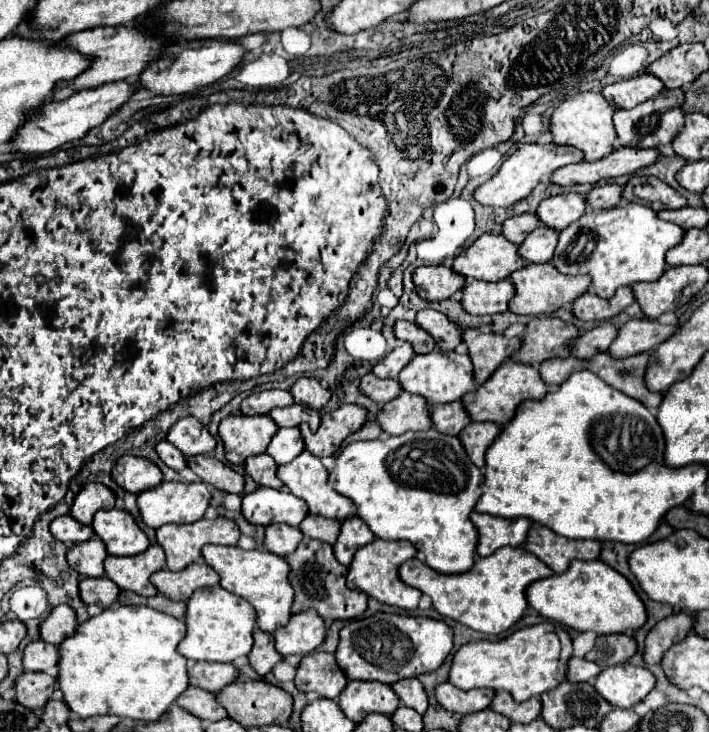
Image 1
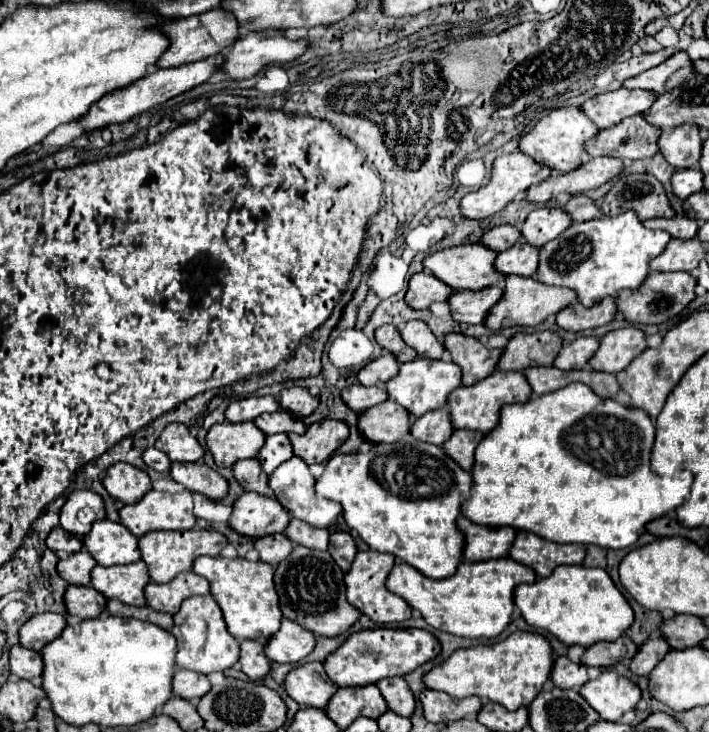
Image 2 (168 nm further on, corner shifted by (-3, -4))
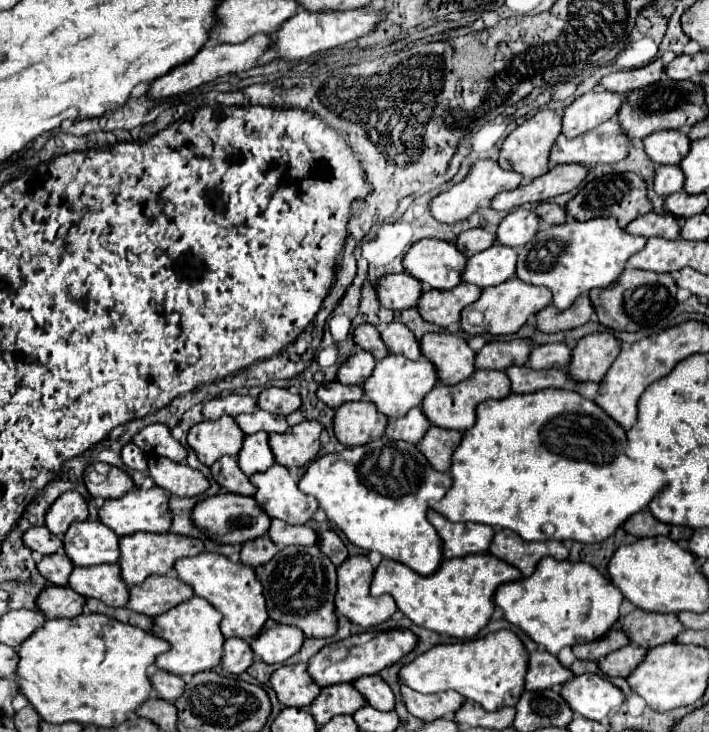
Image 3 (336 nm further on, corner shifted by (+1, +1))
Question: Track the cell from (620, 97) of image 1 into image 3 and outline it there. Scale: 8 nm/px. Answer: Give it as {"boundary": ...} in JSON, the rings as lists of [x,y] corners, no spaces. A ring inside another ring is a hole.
{"boundary":[[[592,90],[588,94],[582,94],[570,106],[564,108],[562,134],[566,138],[574,138],[614,118],[622,98],[626,96],[610,94],[608,90]]]}

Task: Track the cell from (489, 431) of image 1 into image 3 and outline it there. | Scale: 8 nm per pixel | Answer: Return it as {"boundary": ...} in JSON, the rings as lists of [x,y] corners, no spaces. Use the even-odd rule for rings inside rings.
{"boundary":[[[430,426],[416,448],[426,456],[426,460],[430,462],[430,466],[434,470],[448,472],[448,468],[450,468],[450,450],[454,450],[454,446],[458,446],[460,438],[462,438],[462,432]]]}

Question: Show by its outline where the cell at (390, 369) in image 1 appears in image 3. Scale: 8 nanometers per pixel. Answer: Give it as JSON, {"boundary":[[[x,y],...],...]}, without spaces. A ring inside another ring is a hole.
{"boundary":[[[358,350],[348,360],[344,360],[336,372],[336,380],[340,384],[362,384],[374,370],[374,356],[370,352]]]}

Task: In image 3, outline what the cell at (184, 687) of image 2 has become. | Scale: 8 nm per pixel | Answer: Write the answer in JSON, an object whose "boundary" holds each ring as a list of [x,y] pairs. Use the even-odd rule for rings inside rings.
{"boundary":[[[164,670],[152,672],[150,682],[152,682],[152,688],[158,692],[158,698],[168,700],[168,702],[174,702],[182,694],[182,690],[184,690],[182,678],[174,676],[174,674],[168,674]]]}

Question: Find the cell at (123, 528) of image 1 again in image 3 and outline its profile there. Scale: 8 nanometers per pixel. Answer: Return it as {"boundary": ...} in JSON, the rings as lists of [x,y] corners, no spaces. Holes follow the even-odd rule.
{"boundary":[[[102,522],[70,524],[64,534],[64,552],[74,566],[98,566],[118,562],[118,536]]]}

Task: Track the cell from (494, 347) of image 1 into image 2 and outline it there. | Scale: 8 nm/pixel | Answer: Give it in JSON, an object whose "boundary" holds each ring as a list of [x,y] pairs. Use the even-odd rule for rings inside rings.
{"boundary":[[[462,333],[446,335],[446,351],[450,351],[452,361],[462,369],[462,385],[474,385],[480,379],[496,371],[496,365],[502,357],[502,349],[488,349],[476,337]]]}

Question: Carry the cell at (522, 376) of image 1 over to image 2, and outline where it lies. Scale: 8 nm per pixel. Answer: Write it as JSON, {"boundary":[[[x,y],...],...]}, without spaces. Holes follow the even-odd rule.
{"boundary":[[[494,371],[486,379],[478,381],[476,385],[470,387],[458,387],[450,393],[448,405],[450,405],[450,417],[456,429],[472,429],[472,431],[482,431],[490,433],[498,423],[500,423],[500,409],[508,403],[526,403],[532,397],[532,387],[526,381],[524,373],[518,371]]]}

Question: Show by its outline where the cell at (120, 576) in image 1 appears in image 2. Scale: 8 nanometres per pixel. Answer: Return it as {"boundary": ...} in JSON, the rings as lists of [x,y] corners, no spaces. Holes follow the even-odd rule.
{"boundary":[[[136,561],[130,565],[112,565],[112,567],[96,565],[92,571],[90,585],[94,585],[108,599],[118,599],[122,603],[142,607],[146,605],[144,587],[148,581],[150,577],[146,563]]]}

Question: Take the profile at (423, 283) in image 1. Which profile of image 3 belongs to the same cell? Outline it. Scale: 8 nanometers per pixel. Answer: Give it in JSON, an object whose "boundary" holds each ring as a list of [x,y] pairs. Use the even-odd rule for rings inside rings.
{"boundary":[[[406,272],[380,276],[374,284],[378,302],[388,310],[406,310],[416,306],[416,300],[422,294],[420,286],[422,284],[418,284],[416,278],[408,278]]]}

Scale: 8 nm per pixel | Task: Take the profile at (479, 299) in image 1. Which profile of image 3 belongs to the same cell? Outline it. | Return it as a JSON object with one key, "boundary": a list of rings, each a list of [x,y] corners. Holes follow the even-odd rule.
{"boundary":[[[458,284],[450,290],[426,290],[422,292],[418,300],[418,312],[420,316],[436,326],[450,326],[460,320],[460,312],[476,302],[480,296],[480,290],[476,286]]]}

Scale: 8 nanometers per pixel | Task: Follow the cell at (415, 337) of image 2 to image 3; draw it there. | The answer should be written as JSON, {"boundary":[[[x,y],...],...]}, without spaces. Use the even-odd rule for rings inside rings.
{"boundary":[[[392,322],[386,328],[382,328],[380,338],[386,344],[390,354],[402,354],[402,356],[406,356],[410,360],[420,360],[422,358],[422,354],[418,350],[418,340],[400,322]]]}

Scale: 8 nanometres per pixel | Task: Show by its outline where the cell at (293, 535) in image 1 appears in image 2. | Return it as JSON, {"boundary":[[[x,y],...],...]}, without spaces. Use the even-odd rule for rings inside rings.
{"boundary":[[[284,533],[260,537],[254,547],[260,553],[260,559],[266,561],[266,563],[272,563],[272,565],[278,565],[280,561],[284,561],[294,549],[288,535],[284,535]]]}

